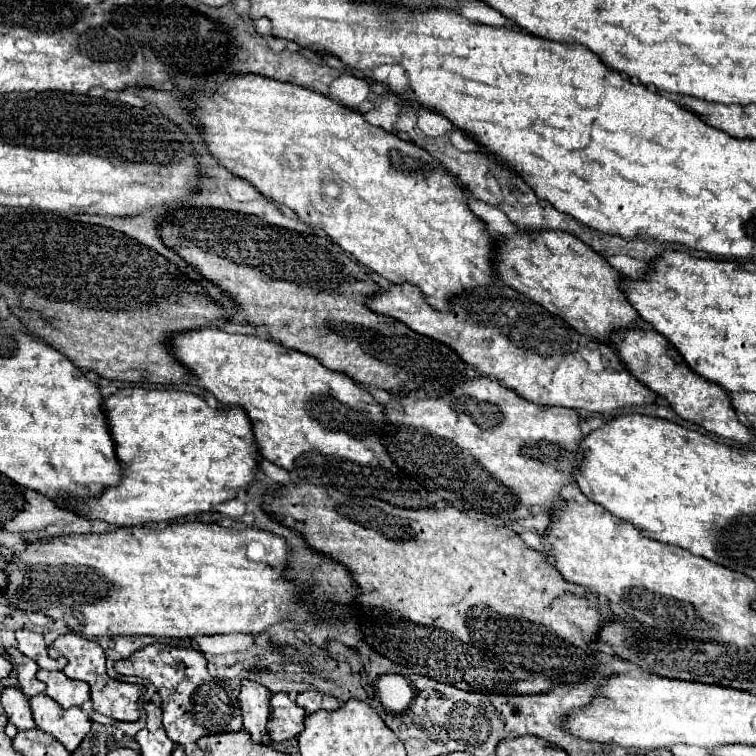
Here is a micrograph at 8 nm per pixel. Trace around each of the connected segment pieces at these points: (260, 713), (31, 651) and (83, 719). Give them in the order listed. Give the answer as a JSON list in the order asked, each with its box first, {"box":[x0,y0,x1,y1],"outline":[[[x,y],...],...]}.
[{"box":[239,679,271,743],"outline":[[[251,679],[241,681],[239,705],[243,713],[243,725],[249,731],[251,739],[257,743],[261,743],[261,739],[267,735],[267,721],[271,713],[269,697],[271,697],[271,691],[261,683]]]},{"box":[15,631,65,671],"outline":[[[15,631],[17,643],[19,643],[19,651],[25,653],[27,657],[31,657],[33,661],[37,661],[37,665],[41,669],[49,669],[49,671],[63,671],[65,667],[65,659],[51,659],[47,655],[47,643],[43,639],[41,633],[33,633],[33,631]]]},{"box":[31,693,91,753],"outline":[[[45,693],[31,697],[31,709],[33,709],[33,719],[37,727],[57,737],[69,753],[77,749],[77,745],[83,741],[83,737],[91,729],[89,717],[79,707],[61,709],[57,701],[53,701]]]}]

